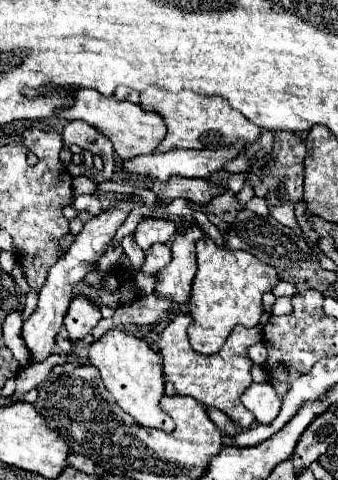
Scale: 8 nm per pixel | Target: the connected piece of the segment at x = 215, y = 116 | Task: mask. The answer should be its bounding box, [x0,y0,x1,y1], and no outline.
[140,87,260,153]

